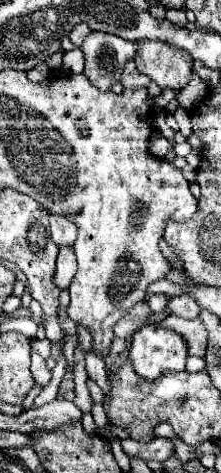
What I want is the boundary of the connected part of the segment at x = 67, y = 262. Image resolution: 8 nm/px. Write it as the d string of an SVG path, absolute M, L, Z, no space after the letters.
M61 247L59 249L59 257L57 257L57 271L55 271L55 285L65 291L71 283L71 277L77 271L77 261L75 261L75 253L71 247Z

